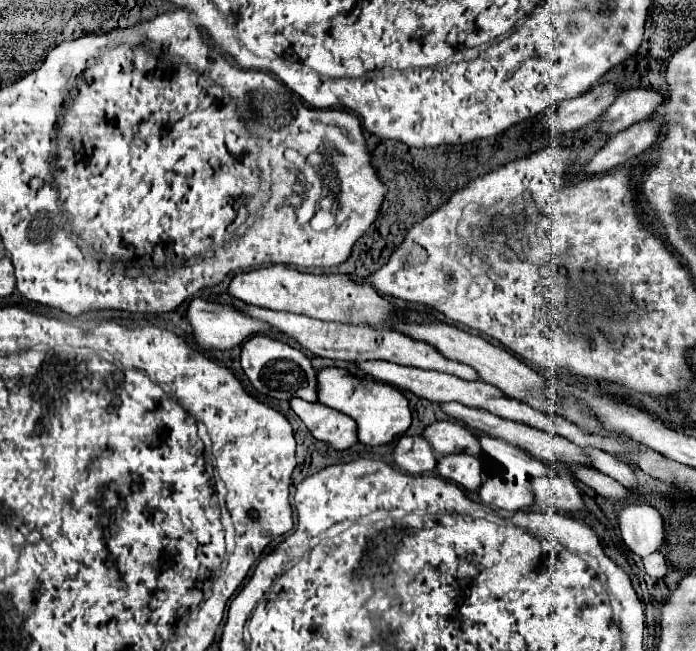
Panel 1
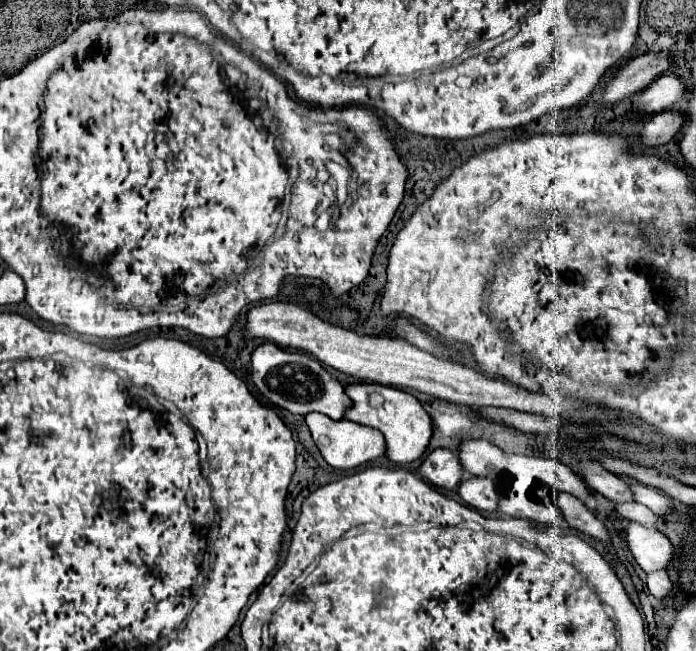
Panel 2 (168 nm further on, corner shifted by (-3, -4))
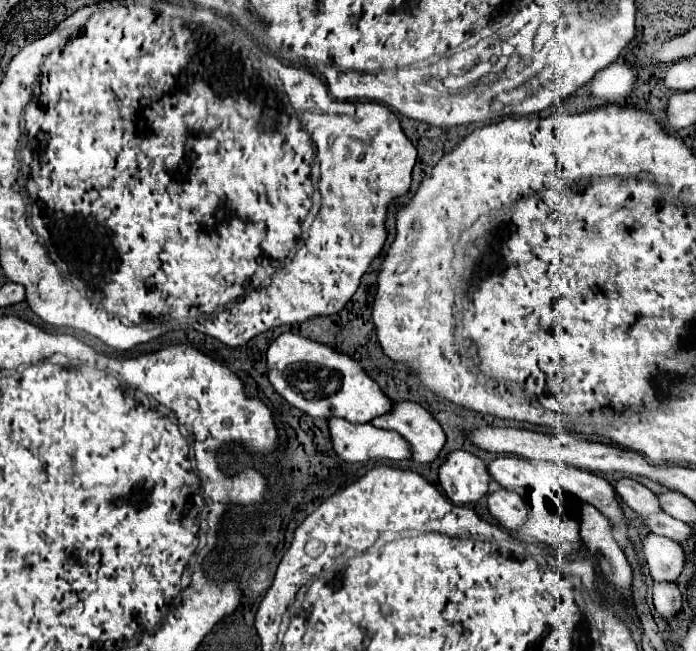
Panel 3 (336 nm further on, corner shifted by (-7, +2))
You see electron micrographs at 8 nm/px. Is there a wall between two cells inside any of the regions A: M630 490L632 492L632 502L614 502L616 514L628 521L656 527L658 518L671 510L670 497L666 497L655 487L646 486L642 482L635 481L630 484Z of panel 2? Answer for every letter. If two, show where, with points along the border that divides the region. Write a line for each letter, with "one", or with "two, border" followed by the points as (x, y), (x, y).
A: two, border (633, 501), (643, 503), (659, 516)

